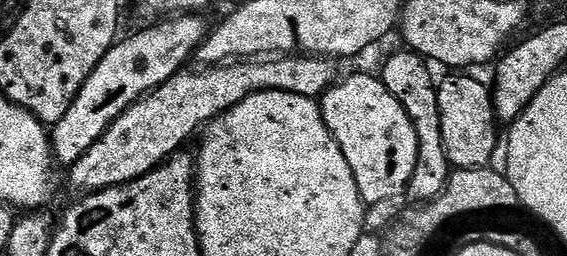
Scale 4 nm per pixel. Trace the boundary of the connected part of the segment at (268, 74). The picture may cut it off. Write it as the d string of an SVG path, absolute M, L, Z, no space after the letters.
M286 54L281 58L270 58L265 62L231 62L225 66L210 66L205 70L198 70L202 72L190 72L191 70L183 70L178 72L172 79L168 82L164 82L158 89L154 92L149 92L146 96L142 97L134 103L133 106L120 118L112 124L105 134L100 137L96 143L92 146L92 150L88 150L88 154L84 154L78 159L75 164L69 165L68 172L70 172L70 184L72 187L78 191L78 194L93 194L95 192L103 192L105 188L115 188L121 184L131 184L134 180L138 180L142 176L146 176L152 171L152 169L158 167L159 164L165 164L171 156L175 155L179 151L178 148L198 127L201 129L203 126L209 125L217 116L221 116L223 112L226 112L232 106L236 106L244 98L248 98L253 92L269 92L270 90L280 90L281 92L291 92L292 94L300 94L301 96L313 96L315 98L321 97L322 93L326 91L327 88L331 87L335 83L336 77L334 77L334 68L329 59L319 58L316 56L303 56L301 54Z

